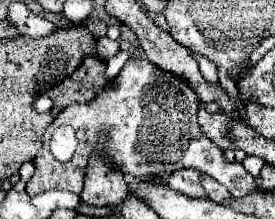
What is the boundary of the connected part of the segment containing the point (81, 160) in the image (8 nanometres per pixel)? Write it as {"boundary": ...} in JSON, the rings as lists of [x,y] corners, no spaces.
{"boundary":[[[133,58],[125,64],[125,68],[119,72],[119,76],[109,80],[107,86],[91,102],[71,104],[71,106],[63,108],[63,112],[53,120],[53,124],[51,124],[53,128],[61,126],[61,122],[63,122],[63,124],[69,124],[77,130],[77,140],[79,140],[77,152],[69,162],[59,162],[49,152],[49,142],[45,142],[45,136],[43,136],[43,146],[37,152],[37,156],[33,158],[35,174],[29,178],[25,192],[29,196],[37,196],[37,194],[47,192],[47,190],[67,190],[73,194],[81,194],[83,172],[87,170],[89,158],[95,152],[99,138],[105,138],[107,140],[105,156],[109,158],[111,166],[123,174],[133,174],[135,178],[149,178],[149,176],[165,176],[165,174],[171,174],[171,172],[181,170],[181,168],[195,168],[203,174],[211,174],[211,178],[219,180],[235,198],[247,196],[255,188],[255,178],[241,164],[227,162],[223,158],[223,152],[201,132],[199,122],[197,122],[197,106],[199,106],[197,94],[187,84],[183,84],[177,76],[159,70],[149,60]]]}

